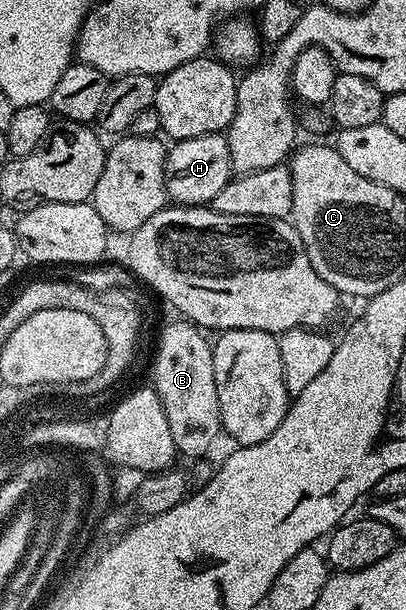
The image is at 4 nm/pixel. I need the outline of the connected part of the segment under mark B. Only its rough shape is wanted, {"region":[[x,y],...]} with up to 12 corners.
{"region":[[168,322],[154,382],[175,450],[202,457],[222,429],[207,334]]}

